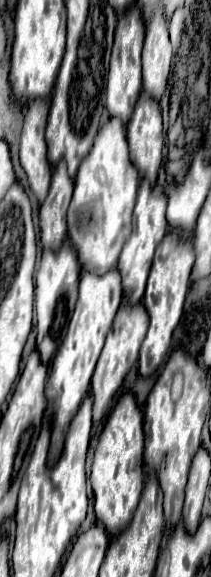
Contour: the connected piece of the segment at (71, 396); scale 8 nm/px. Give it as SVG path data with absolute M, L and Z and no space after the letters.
M114 269L110 275L98 275L92 271L82 271L78 287L78 303L76 311L70 319L66 339L56 351L56 357L52 361L52 371L46 383L46 417L50 421L50 431L52 431L52 445L50 445L50 455L48 455L48 465L56 465L62 447L64 447L64 437L70 427L70 421L78 413L82 399L90 391L90 379L96 367L96 361L100 357L100 351L104 347L104 339L108 331L112 329L112 321L116 317L116 311L122 301L122 285L120 285L120 273Z

